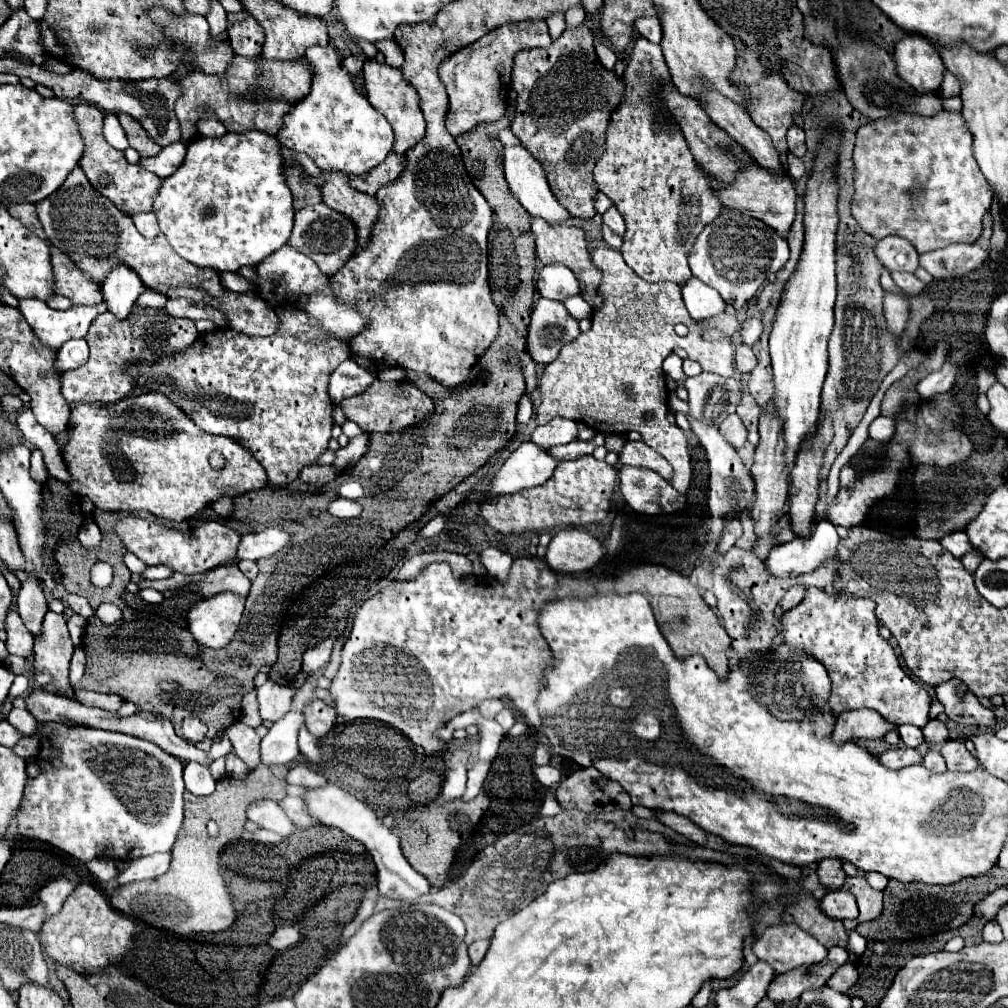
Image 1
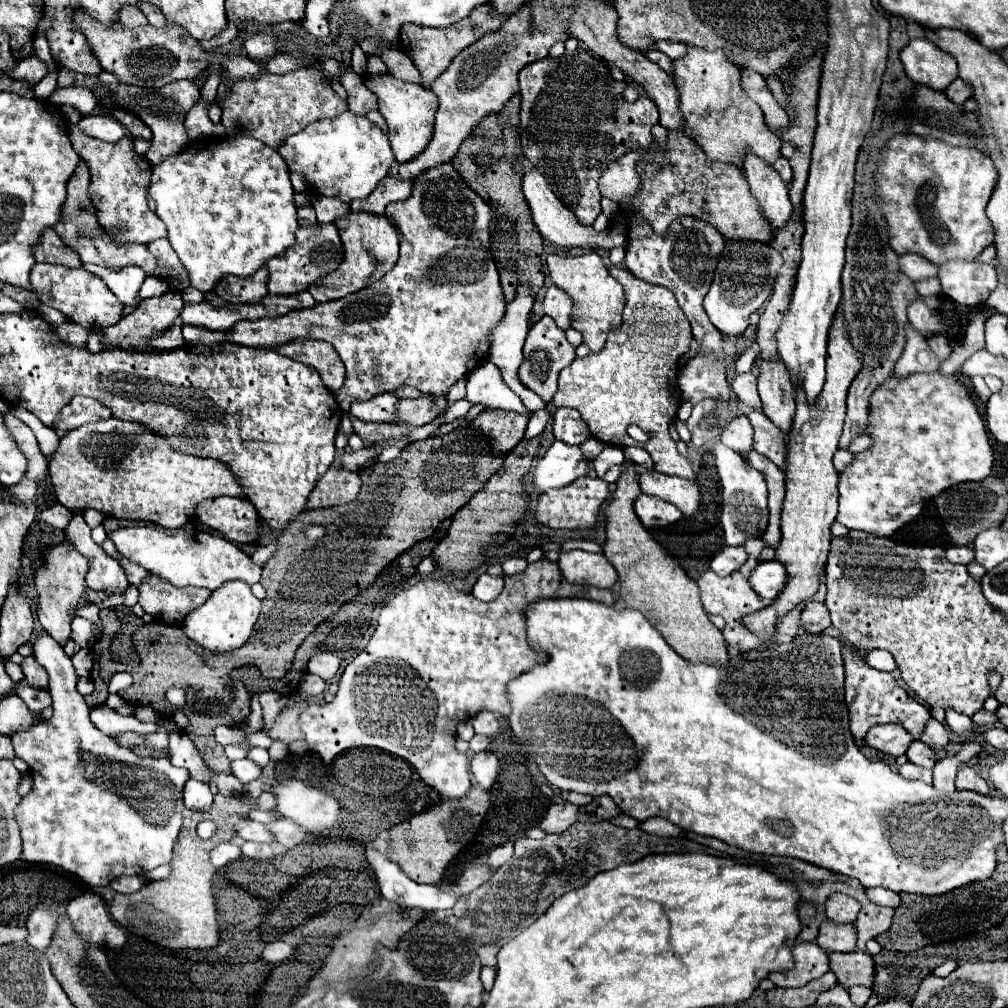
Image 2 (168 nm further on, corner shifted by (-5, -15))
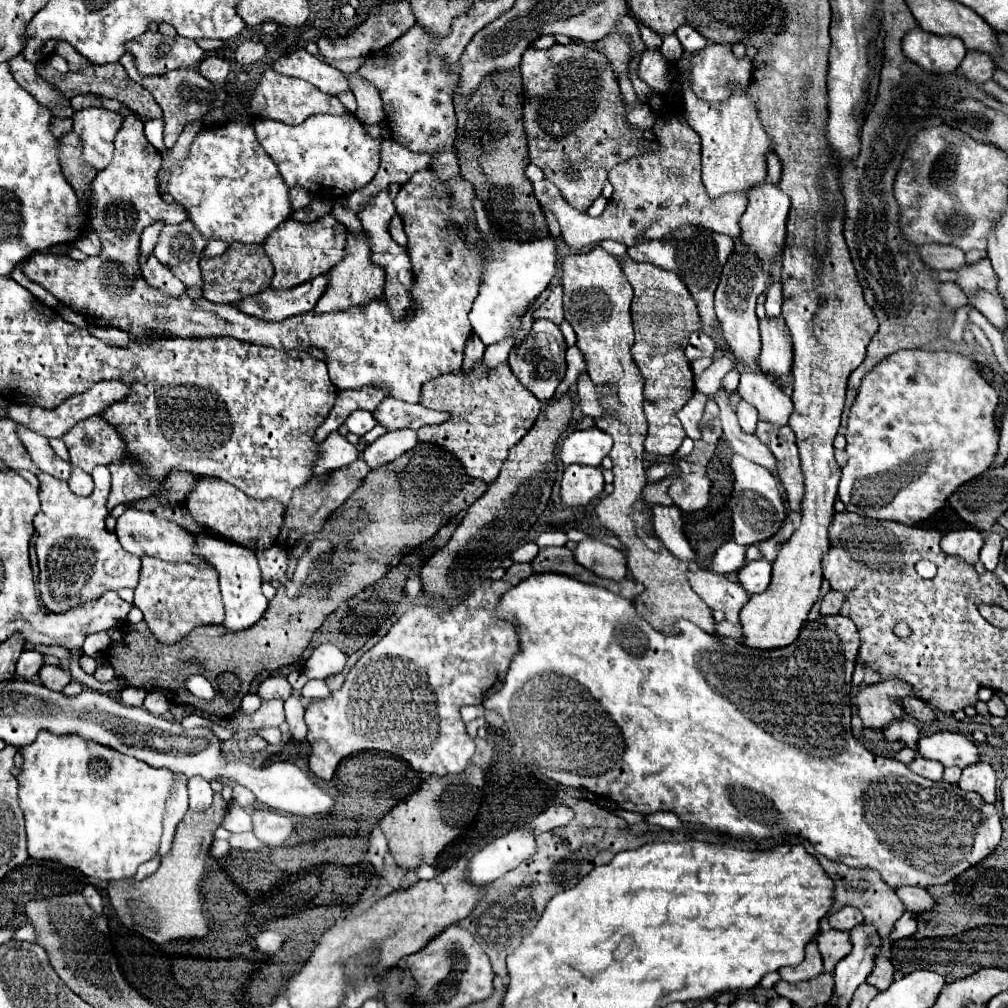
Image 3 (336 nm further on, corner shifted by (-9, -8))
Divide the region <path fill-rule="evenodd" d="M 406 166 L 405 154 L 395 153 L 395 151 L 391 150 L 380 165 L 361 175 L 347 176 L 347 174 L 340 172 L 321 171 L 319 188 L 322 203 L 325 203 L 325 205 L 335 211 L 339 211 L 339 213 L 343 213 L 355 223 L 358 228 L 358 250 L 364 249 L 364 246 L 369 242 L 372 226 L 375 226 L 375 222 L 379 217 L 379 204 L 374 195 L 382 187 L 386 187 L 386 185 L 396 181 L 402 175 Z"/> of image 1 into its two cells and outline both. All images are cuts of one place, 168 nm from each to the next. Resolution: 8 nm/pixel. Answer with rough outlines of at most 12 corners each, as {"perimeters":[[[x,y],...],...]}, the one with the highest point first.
{"perimeters":[[[391,150],[380,165],[350,175],[354,189],[374,196],[396,181],[406,166],[405,154]],[[321,171],[322,203],[358,228],[358,250],[379,217],[375,196],[350,185],[349,176]]]}

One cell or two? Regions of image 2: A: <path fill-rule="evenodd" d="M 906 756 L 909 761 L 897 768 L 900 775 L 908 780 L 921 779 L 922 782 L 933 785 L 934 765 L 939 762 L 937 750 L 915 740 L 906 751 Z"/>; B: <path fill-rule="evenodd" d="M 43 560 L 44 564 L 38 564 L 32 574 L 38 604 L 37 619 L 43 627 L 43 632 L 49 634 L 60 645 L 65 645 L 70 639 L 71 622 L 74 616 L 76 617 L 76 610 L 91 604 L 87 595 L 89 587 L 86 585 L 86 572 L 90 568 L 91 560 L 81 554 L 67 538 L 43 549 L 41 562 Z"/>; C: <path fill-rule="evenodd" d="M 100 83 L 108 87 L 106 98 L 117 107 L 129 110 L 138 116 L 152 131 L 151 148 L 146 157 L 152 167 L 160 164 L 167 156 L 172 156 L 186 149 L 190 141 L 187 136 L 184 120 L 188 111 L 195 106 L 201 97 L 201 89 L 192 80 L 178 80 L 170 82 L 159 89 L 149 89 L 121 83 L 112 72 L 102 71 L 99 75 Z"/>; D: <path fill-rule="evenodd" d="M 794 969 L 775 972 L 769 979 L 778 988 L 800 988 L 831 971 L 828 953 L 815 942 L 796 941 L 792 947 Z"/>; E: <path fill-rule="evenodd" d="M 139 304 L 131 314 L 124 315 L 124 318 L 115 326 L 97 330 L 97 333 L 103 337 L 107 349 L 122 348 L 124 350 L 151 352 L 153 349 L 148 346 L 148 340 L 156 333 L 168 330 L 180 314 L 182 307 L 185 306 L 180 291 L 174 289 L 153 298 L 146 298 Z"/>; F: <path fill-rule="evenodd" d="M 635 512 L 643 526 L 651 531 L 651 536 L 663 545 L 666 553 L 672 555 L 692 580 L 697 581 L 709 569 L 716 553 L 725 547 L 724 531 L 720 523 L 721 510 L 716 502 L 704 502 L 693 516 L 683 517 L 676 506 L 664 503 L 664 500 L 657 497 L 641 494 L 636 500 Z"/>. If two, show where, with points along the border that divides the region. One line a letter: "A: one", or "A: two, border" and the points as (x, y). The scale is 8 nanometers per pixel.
A: two, border (908, 761), (920, 765), (932, 769)
B: one
C: one
D: one
E: one
F: two, border (683, 517), (667, 526), (657, 526), (650, 530)

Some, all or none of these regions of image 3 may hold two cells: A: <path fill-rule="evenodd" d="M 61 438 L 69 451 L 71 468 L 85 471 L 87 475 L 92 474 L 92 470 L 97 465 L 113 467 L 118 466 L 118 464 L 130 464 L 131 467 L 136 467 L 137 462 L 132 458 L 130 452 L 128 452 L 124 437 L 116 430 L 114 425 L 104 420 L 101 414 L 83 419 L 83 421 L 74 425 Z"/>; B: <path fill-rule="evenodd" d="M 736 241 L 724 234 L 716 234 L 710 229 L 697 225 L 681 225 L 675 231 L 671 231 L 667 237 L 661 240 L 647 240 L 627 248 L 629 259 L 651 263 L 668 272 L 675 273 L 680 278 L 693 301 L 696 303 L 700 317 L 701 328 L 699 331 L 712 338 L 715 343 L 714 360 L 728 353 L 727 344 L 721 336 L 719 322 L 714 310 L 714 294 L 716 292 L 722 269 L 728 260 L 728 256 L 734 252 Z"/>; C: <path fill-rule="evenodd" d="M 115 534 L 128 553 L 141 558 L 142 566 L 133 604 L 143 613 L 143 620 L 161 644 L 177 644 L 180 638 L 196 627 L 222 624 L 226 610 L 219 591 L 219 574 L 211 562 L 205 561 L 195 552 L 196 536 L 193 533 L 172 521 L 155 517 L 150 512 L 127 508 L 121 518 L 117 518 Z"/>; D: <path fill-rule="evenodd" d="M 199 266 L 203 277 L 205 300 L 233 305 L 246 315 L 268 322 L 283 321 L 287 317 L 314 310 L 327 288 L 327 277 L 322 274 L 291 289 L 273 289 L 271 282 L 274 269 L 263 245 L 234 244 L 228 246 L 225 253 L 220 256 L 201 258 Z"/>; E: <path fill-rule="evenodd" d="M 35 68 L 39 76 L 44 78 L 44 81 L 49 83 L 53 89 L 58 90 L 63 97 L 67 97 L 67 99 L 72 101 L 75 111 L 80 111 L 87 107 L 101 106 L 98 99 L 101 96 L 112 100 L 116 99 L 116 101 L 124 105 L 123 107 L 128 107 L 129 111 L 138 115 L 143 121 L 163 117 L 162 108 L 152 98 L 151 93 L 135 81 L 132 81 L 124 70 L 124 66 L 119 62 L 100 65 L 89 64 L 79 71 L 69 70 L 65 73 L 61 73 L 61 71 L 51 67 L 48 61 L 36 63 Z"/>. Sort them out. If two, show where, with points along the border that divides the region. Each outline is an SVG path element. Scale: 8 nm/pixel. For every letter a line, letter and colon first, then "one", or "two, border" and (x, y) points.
A: one
B: one
C: two, border (140, 557), (146, 555), (156, 556), (167, 562), (187, 562), (212, 568)
D: two, border (271, 286), (244, 296), (232, 304)
E: two, border (97, 97), (93, 93), (88, 92), (78, 94), (71, 100)

